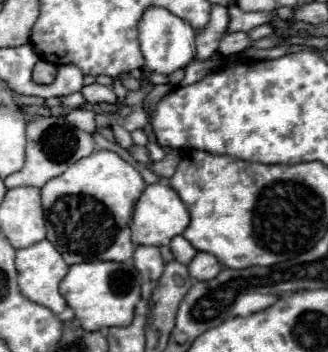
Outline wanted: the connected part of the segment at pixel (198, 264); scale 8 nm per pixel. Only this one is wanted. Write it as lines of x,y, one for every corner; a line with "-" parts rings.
196,253
196,257
188,263
188,273
190,277
198,279
198,281
208,281
214,279
220,273
220,263
214,255
210,253

